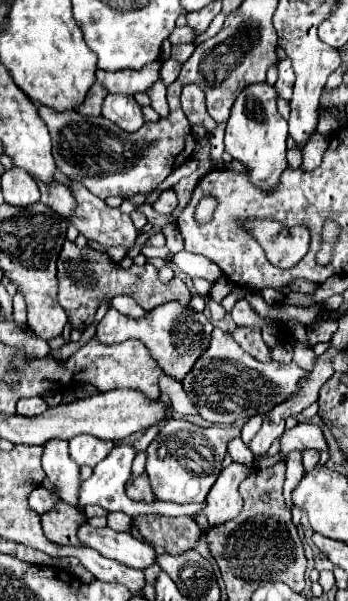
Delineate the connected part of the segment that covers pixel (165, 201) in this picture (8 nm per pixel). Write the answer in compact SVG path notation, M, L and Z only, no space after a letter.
M172 188L160 192L158 200L156 200L152 206L154 206L154 210L160 212L160 214L170 214L170 212L176 208L176 192L174 192Z

